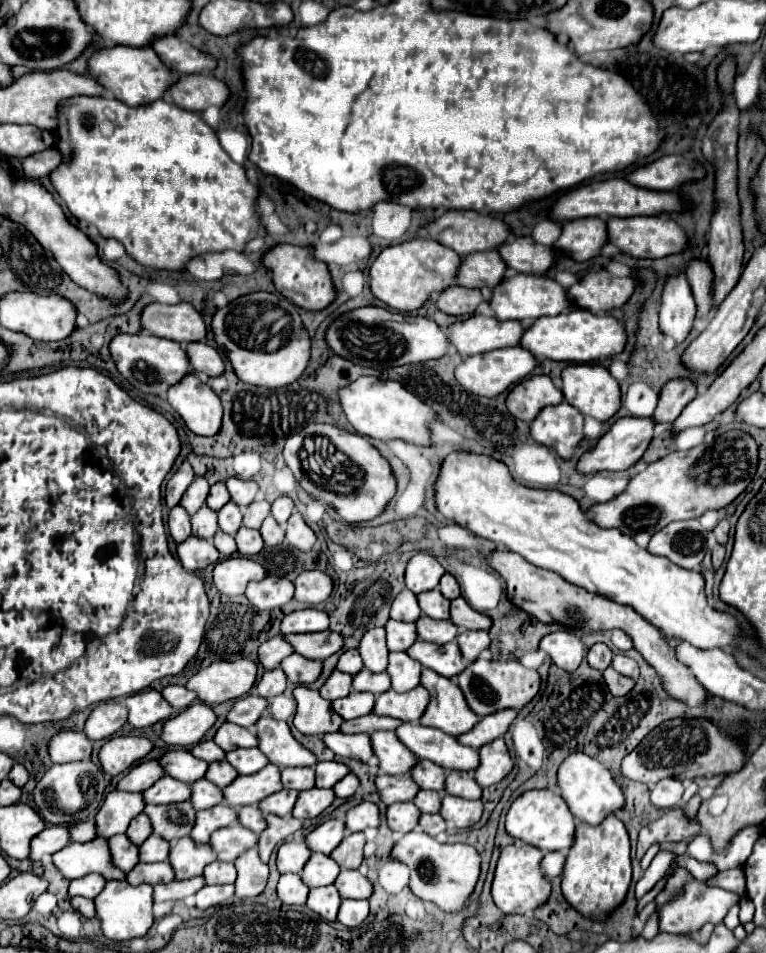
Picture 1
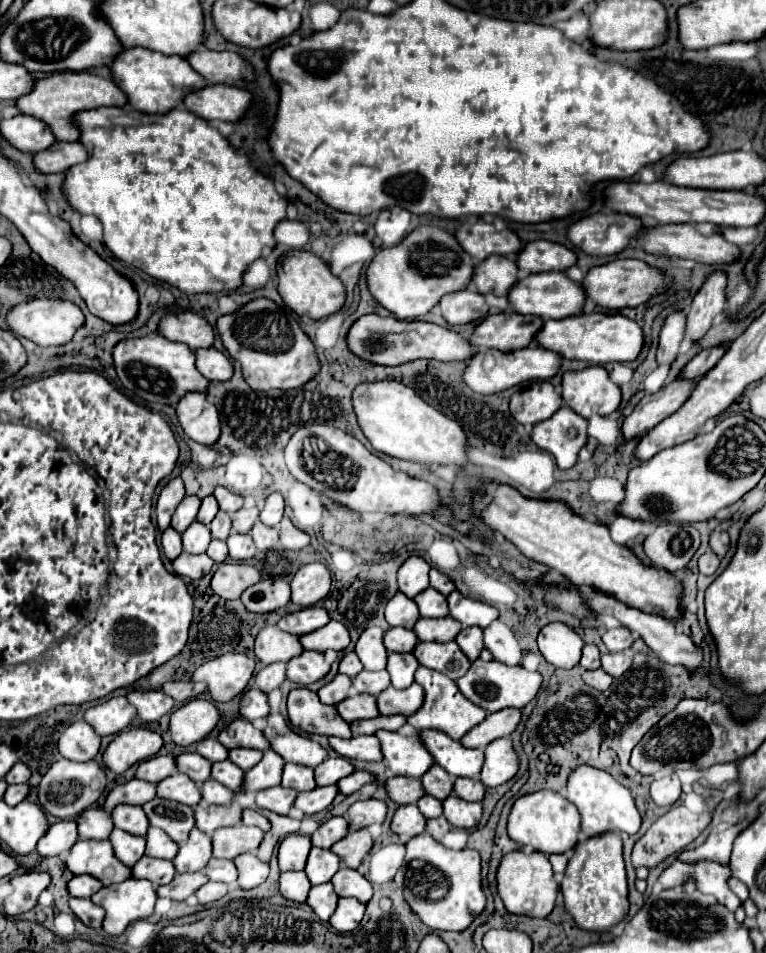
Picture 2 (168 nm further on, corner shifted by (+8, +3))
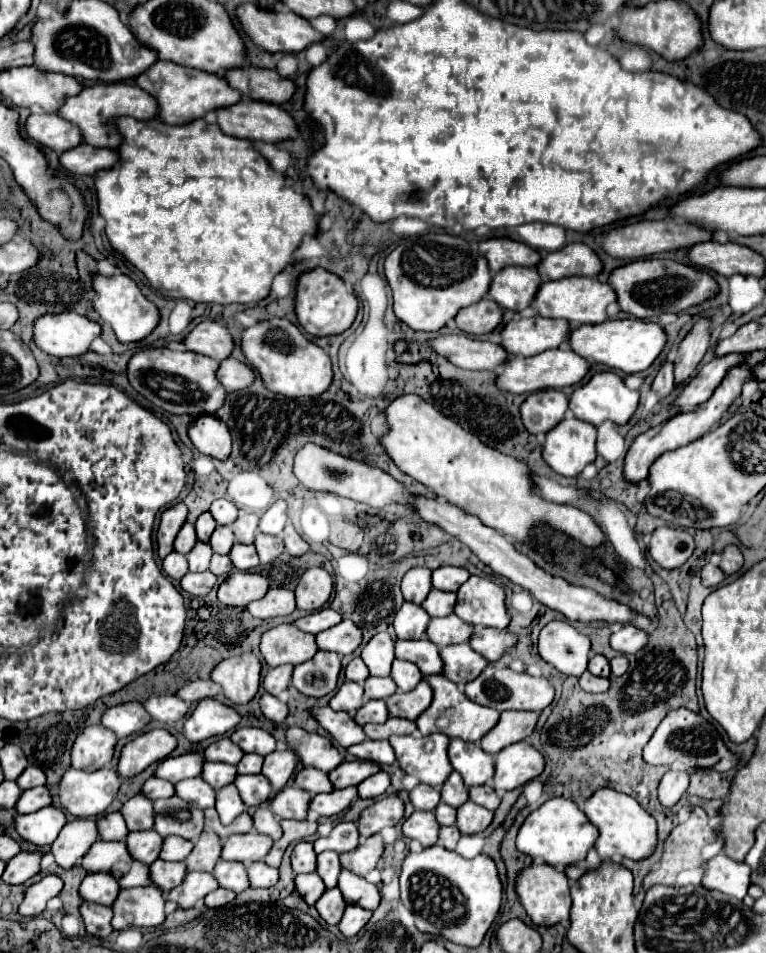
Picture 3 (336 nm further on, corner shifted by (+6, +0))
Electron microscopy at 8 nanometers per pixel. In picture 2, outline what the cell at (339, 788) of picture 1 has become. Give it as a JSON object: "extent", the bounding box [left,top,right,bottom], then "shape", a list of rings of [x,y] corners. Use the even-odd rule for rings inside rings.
{"extent":[337,770,377,796],"shape":[[[357,770],[355,774],[351,774],[351,776],[343,778],[343,780],[339,780],[337,786],[339,786],[339,792],[341,792],[341,794],[349,796],[349,794],[357,792],[359,788],[363,788],[363,786],[367,786],[367,784],[377,784],[375,774],[365,772],[365,770]]]}

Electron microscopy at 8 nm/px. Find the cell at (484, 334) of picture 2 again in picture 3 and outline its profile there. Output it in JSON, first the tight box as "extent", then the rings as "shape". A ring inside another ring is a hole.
{"extent":[501,317,569,355],"shape":[[[531,317],[531,319],[517,319],[509,321],[501,329],[501,347],[509,351],[509,355],[539,355],[547,349],[557,349],[567,343],[569,337],[569,323],[561,319],[545,319],[545,317]]]}

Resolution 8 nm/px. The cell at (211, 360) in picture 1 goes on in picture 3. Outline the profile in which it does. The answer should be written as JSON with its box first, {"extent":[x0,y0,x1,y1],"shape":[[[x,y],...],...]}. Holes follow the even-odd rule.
{"extent":[215,357,253,391],"shape":[[[231,357],[221,361],[215,375],[227,391],[239,391],[239,389],[249,387],[249,383],[253,383],[253,369]]]}

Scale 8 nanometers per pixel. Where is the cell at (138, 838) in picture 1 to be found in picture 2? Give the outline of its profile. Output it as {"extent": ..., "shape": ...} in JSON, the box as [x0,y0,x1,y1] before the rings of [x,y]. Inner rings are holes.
{"extent":[111,804,149,836],"shape":[[[119,804],[113,808],[111,818],[115,822],[115,828],[121,828],[129,834],[135,836],[145,836],[149,828],[149,820],[143,812],[141,806],[131,806],[131,804]]]}

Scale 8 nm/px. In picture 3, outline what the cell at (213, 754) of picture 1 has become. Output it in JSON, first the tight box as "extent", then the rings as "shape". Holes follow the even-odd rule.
{"extent":[205,737,243,765],"shape":[[[223,737],[223,739],[211,743],[205,749],[205,759],[207,761],[221,761],[221,763],[237,765],[241,757],[243,757],[243,751],[235,743],[231,743],[229,737]]]}

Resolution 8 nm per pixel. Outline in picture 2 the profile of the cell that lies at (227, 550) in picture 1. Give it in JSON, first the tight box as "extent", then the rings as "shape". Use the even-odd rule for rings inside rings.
{"extent":[207,540,229,564],"shape":[[[211,540],[209,548],[207,548],[207,556],[209,556],[211,560],[215,560],[217,564],[227,562],[227,560],[229,560],[229,556],[227,556],[227,544],[221,542],[221,540]]]}

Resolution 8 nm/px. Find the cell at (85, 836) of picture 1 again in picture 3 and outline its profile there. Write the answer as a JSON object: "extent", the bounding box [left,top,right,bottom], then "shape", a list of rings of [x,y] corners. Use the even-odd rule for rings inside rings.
{"extent":[97,813,129,841],"shape":[[[111,813],[111,815],[97,817],[97,831],[99,831],[99,837],[103,841],[123,841],[125,835],[129,833],[121,813]]]}

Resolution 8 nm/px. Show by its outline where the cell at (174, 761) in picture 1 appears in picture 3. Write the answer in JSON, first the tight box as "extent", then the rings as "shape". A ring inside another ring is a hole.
{"extent":[201,761,237,789],"shape":[[[203,761],[203,771],[201,779],[205,779],[213,789],[229,785],[237,775],[237,769],[233,765],[225,763],[213,763],[213,761]]]}

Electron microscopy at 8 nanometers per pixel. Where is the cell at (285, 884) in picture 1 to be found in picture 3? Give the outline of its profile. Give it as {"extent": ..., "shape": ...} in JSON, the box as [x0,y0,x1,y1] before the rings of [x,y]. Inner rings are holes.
{"extent":[295,873,325,905],"shape":[[[317,873],[309,875],[295,875],[295,891],[305,899],[307,905],[315,905],[317,899],[323,895],[325,885]]]}

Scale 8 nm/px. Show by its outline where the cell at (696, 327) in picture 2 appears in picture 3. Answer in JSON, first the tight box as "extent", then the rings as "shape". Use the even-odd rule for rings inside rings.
{"extent":[675,319,711,385],"shape":[[[699,319],[693,325],[693,329],[685,335],[685,339],[679,343],[675,359],[675,385],[687,381],[695,373],[699,361],[709,349],[709,339],[711,339],[711,321]]]}

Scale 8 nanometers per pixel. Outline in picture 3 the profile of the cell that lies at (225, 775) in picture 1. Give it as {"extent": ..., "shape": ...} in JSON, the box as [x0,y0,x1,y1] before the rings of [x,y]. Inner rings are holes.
{"extent":[233,775,271,807],"shape":[[[237,775],[233,785],[247,807],[259,807],[271,795],[271,785],[263,775]]]}

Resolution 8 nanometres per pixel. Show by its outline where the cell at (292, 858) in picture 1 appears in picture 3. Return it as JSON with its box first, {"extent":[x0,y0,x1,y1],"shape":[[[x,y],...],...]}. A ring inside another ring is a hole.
{"extent":[291,841,315,873],"shape":[[[301,841],[295,845],[293,855],[291,855],[291,867],[293,873],[313,873],[315,871],[315,851],[313,851],[313,843],[309,841]]]}

